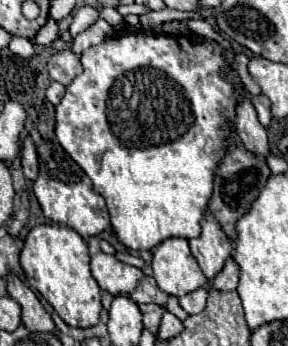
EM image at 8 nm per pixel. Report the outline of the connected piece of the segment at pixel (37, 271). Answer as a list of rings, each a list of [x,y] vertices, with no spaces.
[[[36,225],[24,239],[20,263],[30,287],[36,289],[70,327],[92,327],[100,317],[100,287],[90,275],[90,253],[84,239],[64,225]]]

